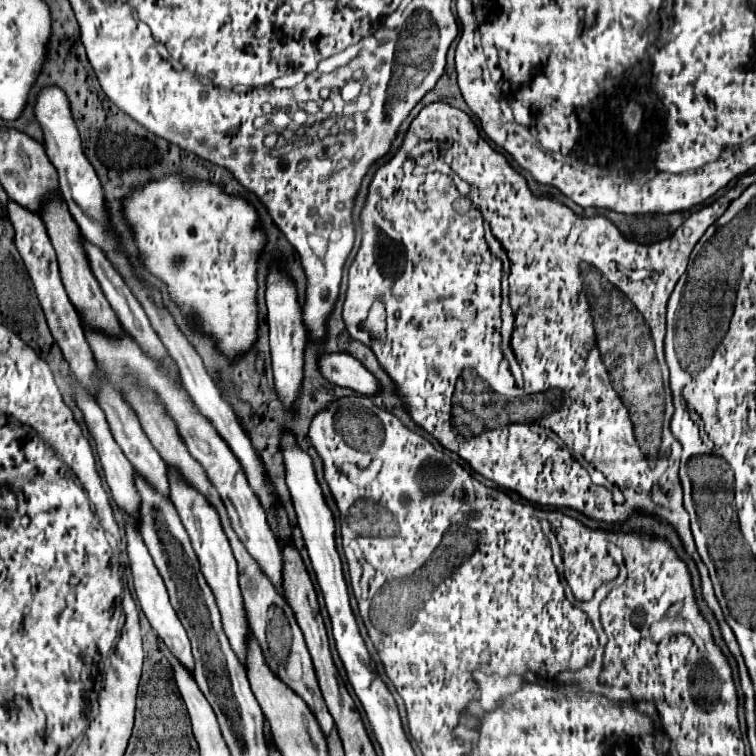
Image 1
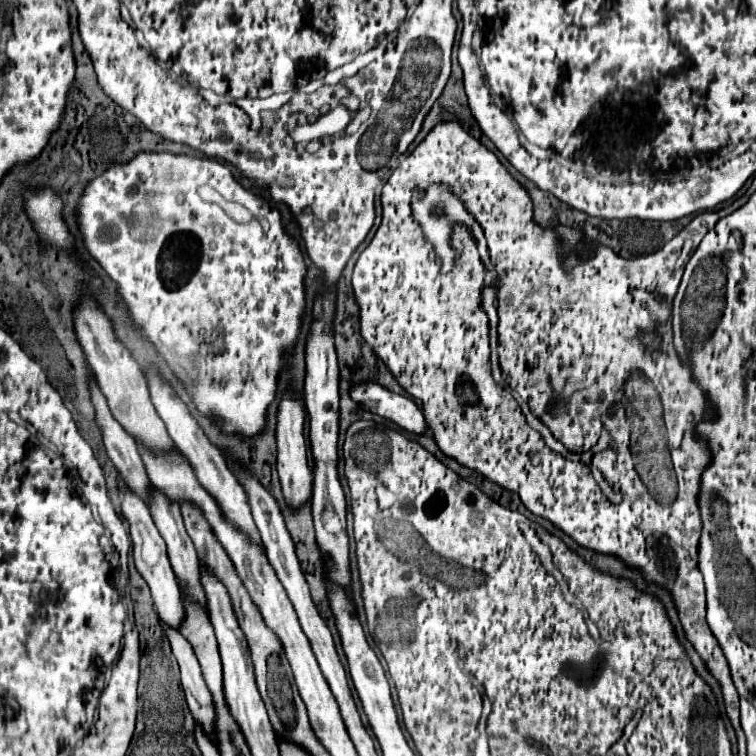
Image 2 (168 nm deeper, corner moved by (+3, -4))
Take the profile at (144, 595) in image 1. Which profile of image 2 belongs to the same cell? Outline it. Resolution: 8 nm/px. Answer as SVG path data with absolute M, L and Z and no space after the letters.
M160 621L168 643L172 647L172 655L176 657L178 665L180 665L180 681L182 681L182 689L186 695L186 703L194 715L194 719L206 727L208 737L216 743L214 735L212 735L212 721L214 721L214 711L212 711L212 695L208 695L208 687L204 687L204 679L202 679L202 671L200 671L200 663L190 647L190 643L180 635L178 629L166 625L164 621Z

